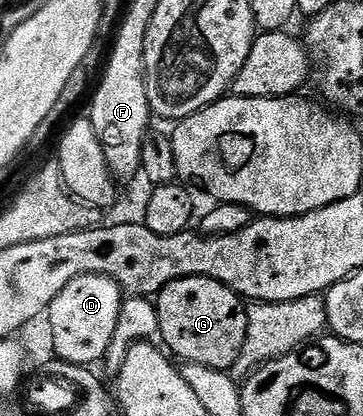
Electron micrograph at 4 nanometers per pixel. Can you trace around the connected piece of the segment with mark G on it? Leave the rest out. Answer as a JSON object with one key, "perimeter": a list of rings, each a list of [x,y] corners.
{"perimeter":[[[192,276],[168,284],[157,293],[155,303],[160,339],[165,339],[164,347],[178,361],[208,368],[232,369],[247,338],[247,304],[242,297],[211,278]]]}

